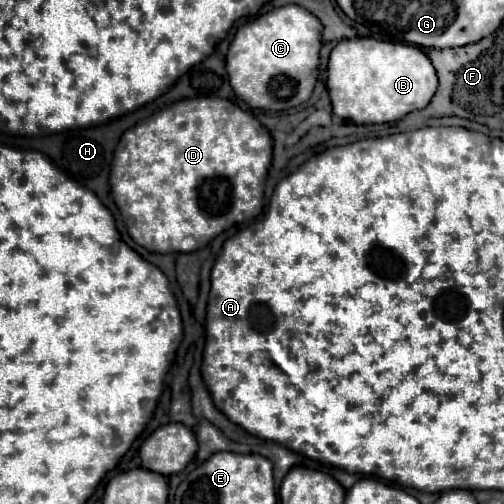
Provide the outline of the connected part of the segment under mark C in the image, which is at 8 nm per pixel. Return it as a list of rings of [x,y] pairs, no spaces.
[[[296,4],[274,8],[246,22],[226,54],[226,72],[234,94],[252,108],[274,112],[306,102],[318,80],[320,30],[320,20]]]

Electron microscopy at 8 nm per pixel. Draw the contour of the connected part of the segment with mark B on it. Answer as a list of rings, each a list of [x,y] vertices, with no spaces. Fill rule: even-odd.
[[[352,38],[332,48],[326,86],[336,116],[354,124],[384,124],[400,120],[414,110],[422,110],[432,100],[438,78],[430,58],[416,46],[374,38]]]

